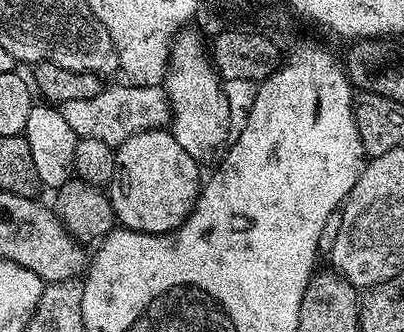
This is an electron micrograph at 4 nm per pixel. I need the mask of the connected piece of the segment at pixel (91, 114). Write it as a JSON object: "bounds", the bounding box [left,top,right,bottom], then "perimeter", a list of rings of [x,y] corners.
{"bounds":[60,86,171,148],"perimeter":[[[113,86],[103,88],[91,100],[71,100],[60,107],[60,112],[71,124],[78,139],[94,138],[114,148],[131,136],[148,130],[163,130],[171,122],[169,95],[161,86]]]}

